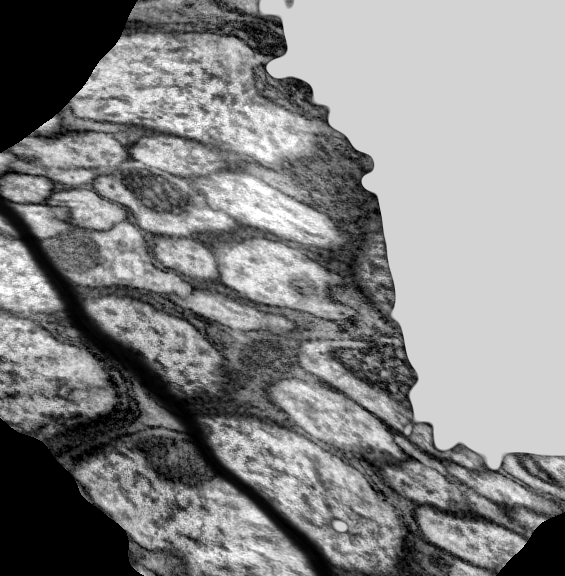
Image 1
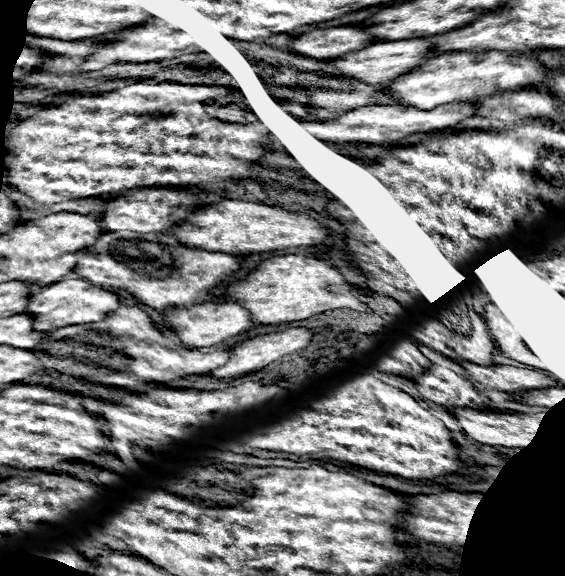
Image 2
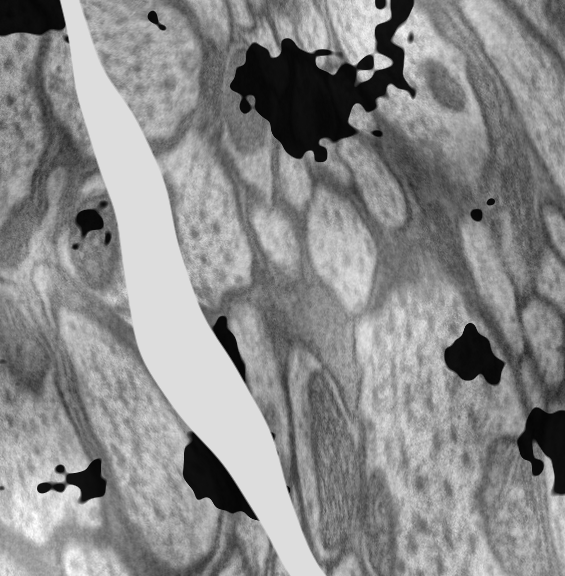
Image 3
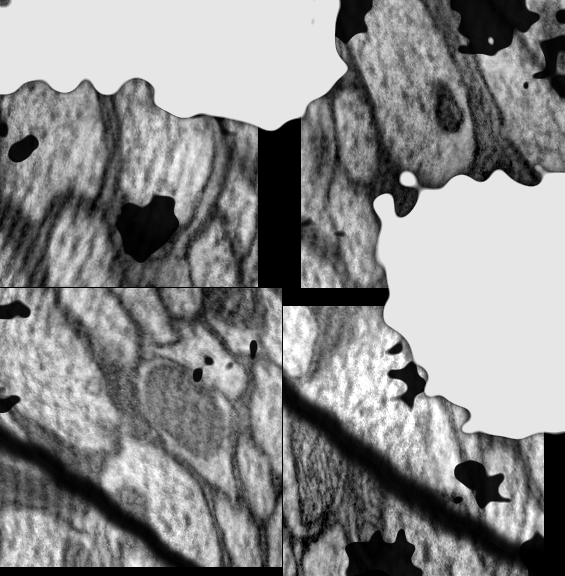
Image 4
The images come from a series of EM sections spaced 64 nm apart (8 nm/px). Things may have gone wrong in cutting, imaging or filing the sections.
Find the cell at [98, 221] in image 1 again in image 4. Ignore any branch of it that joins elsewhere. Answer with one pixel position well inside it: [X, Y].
[197, 349]

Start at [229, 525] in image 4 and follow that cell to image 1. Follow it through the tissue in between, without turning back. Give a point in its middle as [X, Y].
[210, 306]

